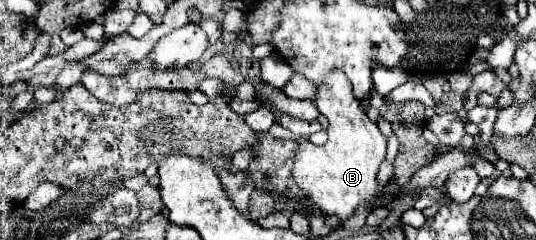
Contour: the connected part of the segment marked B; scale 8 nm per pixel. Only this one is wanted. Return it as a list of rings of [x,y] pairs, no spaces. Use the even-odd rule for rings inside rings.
[[[330,71],[326,75],[326,81],[318,85],[316,97],[312,101],[328,119],[328,141],[320,147],[304,139],[298,141],[292,177],[302,189],[306,203],[316,205],[324,215],[334,215],[340,221],[346,221],[358,211],[358,207],[370,205],[378,199],[376,175],[386,155],[386,137],[380,133],[378,125],[368,119],[368,115],[360,107],[360,101],[352,93],[350,81],[346,79],[346,75],[342,75],[342,71]]]

